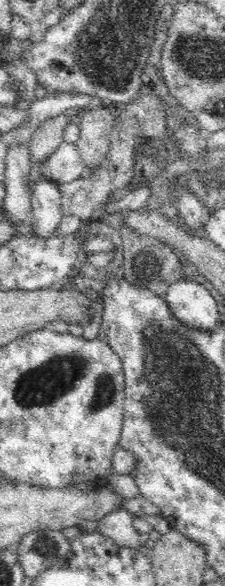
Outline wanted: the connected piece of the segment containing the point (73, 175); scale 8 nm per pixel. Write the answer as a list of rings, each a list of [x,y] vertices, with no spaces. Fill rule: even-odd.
[[[62,142],[47,158],[44,177],[58,185],[68,185],[81,181],[85,164],[74,143]]]

